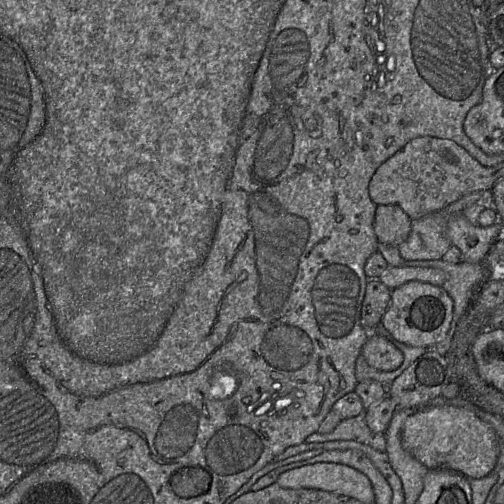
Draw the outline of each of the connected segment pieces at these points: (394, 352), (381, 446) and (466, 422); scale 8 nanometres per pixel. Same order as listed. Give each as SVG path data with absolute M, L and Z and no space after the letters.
M369 331L369 337L362 347L361 354L372 368L379 371L397 369L402 361L402 353L388 340Z
M363 416L342 419L332 432L322 434L317 431L307 437L305 442L324 443L335 440L355 441L368 445L377 451L385 451L385 435L372 432L365 423Z
M433 403L413 410L403 424L401 445L428 470L446 469L469 480L488 476L499 456L499 442L494 430L473 412L447 403Z

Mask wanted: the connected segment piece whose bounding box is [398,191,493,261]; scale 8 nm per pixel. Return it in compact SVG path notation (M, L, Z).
M491 191L471 193L442 210L411 220L409 236L398 246L402 259L404 261L440 260L451 247L447 233L449 219L454 215L462 214L474 204L492 208Z

